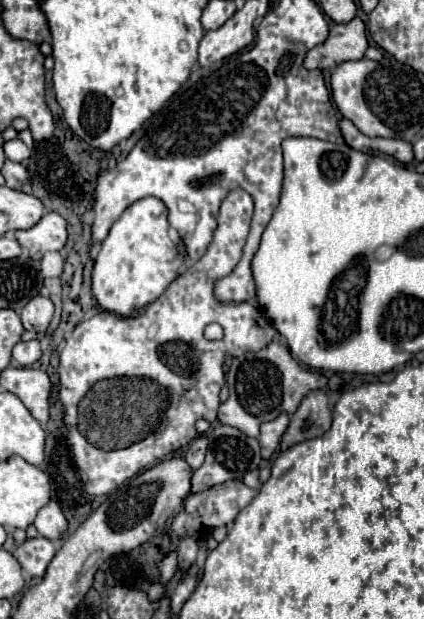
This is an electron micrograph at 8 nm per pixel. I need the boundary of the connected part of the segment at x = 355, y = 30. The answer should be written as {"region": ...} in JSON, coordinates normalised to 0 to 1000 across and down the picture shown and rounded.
{"region":[[[833,27],[823,37],[781,40],[776,60],[724,82],[715,95],[719,111],[785,111],[804,99],[851,95],[870,76],[861,57],[861,37]]]}

